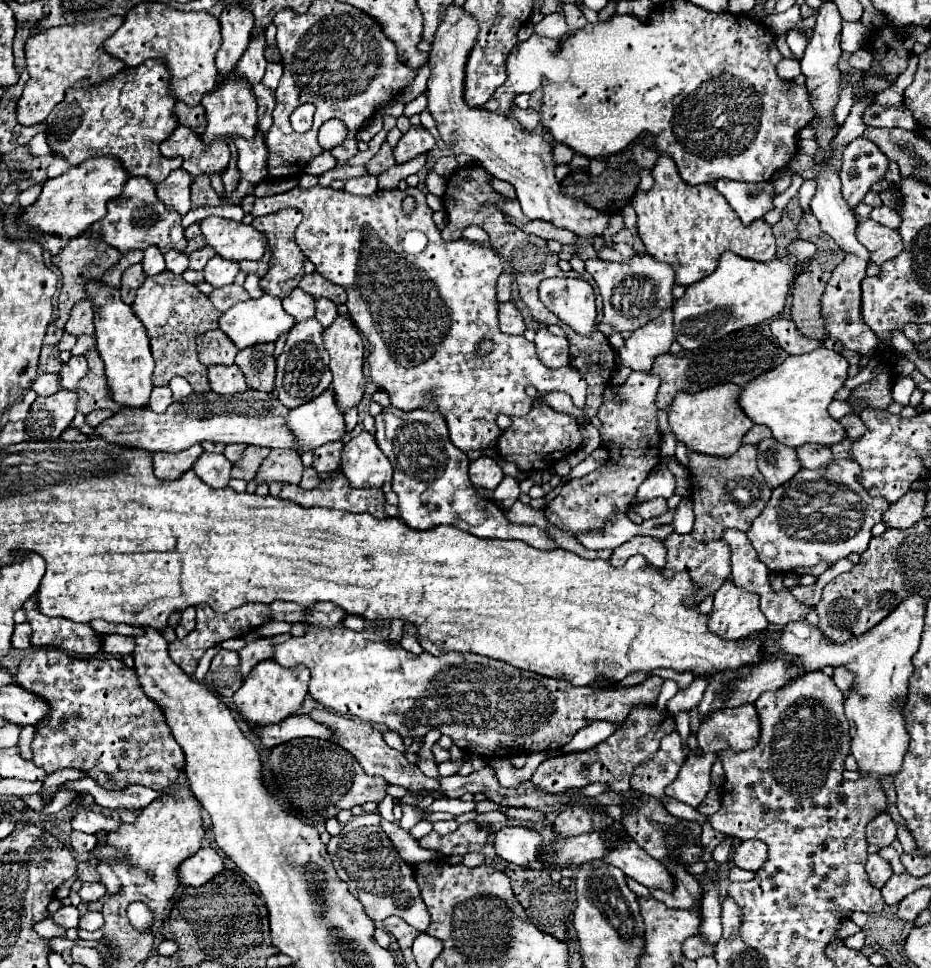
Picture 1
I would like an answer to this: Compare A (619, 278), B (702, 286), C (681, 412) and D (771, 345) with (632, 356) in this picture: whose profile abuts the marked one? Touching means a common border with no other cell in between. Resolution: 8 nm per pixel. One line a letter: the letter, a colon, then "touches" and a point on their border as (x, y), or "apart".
A: touches (653, 320)
B: touches (673, 324)
C: apart
D: touches (655, 360)

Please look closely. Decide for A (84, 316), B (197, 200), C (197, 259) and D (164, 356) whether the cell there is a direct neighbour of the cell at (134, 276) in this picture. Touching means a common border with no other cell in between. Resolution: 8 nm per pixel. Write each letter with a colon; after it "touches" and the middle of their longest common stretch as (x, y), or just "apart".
A: apart
B: apart
C: apart
D: touches (137, 290)

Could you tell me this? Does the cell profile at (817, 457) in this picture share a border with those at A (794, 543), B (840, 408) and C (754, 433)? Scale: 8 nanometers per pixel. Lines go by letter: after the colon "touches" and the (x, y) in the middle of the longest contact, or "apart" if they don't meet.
A: touches (817, 467)
B: apart
C: apart

